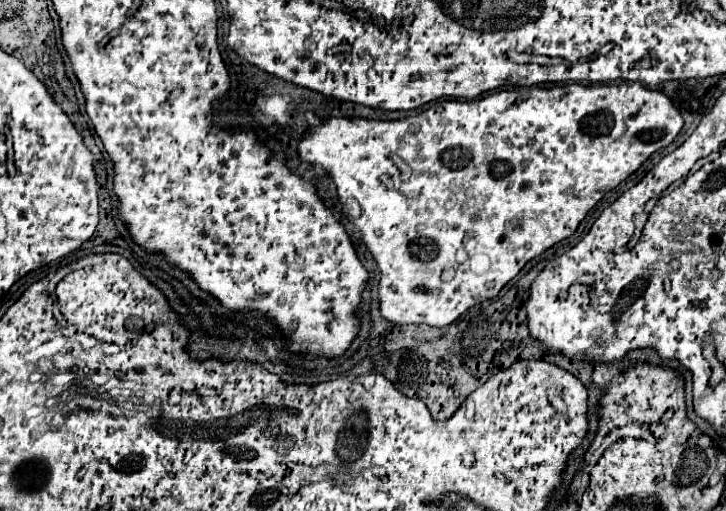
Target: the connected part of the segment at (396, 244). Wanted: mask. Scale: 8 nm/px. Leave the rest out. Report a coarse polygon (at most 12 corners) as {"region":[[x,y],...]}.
{"region":[[633,84],[307,114],[381,314],[447,326],[683,128]]}

